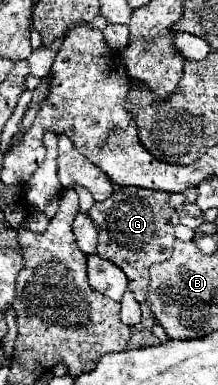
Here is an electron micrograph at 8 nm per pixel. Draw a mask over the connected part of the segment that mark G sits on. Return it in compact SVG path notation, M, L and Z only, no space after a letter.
M120 187L106 201L94 203L88 213L100 233L98 255L114 261L114 265L126 273L128 289L134 293L138 303L144 303L148 297L148 269L154 263L166 261L174 249L174 227L178 225L178 213L168 205L168 197L170 193L162 191Z

